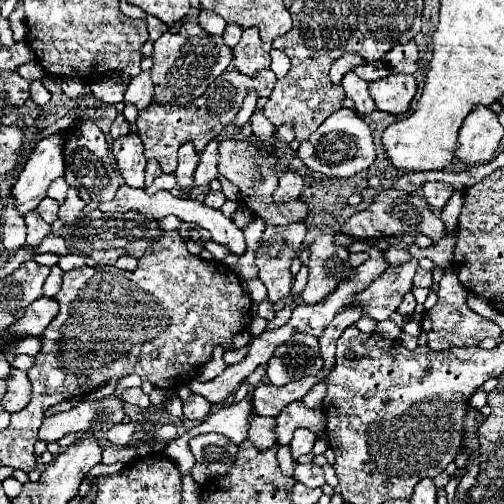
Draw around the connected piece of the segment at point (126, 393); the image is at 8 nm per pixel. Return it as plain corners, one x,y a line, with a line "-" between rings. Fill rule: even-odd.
136,387
136,389
124,389
124,391
120,393
120,397
122,397
126,403
136,405
136,407
140,407
140,409
150,407
150,399
148,399
148,395
146,395
140,387

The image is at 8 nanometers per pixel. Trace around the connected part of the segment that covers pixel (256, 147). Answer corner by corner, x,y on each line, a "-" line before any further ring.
244,137
244,139
224,139
220,143
220,161
218,171
222,177
232,181
240,189
240,201
244,207
254,215
266,221
266,225
288,225
294,221
304,221
308,217
308,203
302,199
292,203
276,205
272,201
272,193
278,187
280,175
288,169
288,161
280,159
276,155
270,155
264,151
264,147
256,141
256,137

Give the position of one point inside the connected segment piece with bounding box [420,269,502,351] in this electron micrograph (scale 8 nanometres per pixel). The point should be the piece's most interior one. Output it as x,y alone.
450,323

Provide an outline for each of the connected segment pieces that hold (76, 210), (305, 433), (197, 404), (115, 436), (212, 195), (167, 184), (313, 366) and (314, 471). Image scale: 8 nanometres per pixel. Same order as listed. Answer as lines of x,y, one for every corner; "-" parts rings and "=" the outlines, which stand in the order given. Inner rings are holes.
70,187
70,189
68,189
68,197
66,197
64,205
60,207
58,217
60,217
60,219
64,219
64,223
66,223
66,225
70,225
70,223
74,223
74,221
76,221
76,217
80,215
80,211
82,211
82,209
84,209
84,201
80,199
78,189
=
298,429
298,431
294,433
294,439
292,439
292,457
298,459
300,455
310,453
312,447
314,447
314,443
316,443
316,435
314,435
312,431
308,431
308,429
=
190,395
184,401
184,417
190,421
202,421
210,413
210,403
202,395
=
122,423
122,425
112,425
108,429
108,441
116,447
128,447
132,443
134,429
140,427
140,423
=
208,191
204,205
206,205
206,207
212,207
212,209
220,209
224,201
226,201
226,197
224,197
222,191
=
162,173
162,175
160,175
160,177
156,177
156,179
154,179
154,183
146,189
146,193
154,195
154,193
158,193
158,191
162,191
162,189
170,191
174,185
176,185
176,177
174,177
174,175
166,175
166,173
=
294,335
294,341
280,345
268,361
268,379
272,385
286,385
306,375
316,375
322,369
322,357
316,341
310,335
=
296,463
296,469
294,469
294,479
304,483
306,487
322,487
324,485
324,473
318,465
314,463
308,463
308,465
302,465
302,463

